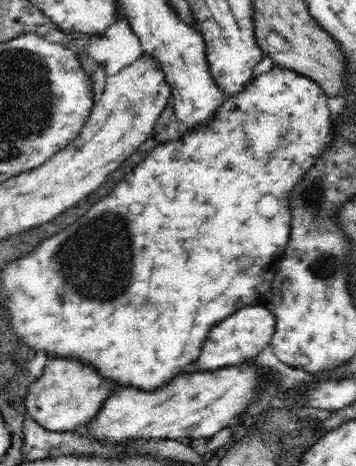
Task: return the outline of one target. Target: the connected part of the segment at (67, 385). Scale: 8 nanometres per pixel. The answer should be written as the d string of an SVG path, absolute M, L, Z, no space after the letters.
M50 356L44 374L30 384L25 405L27 414L46 430L70 431L94 420L108 394L110 384L108 380L104 380L104 376L100 376L100 372L96 372L96 368L80 364L78 360Z

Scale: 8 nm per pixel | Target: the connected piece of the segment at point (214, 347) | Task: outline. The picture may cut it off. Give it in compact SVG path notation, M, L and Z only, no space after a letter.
M266 307L240 308L240 312L228 316L228 320L224 320L222 324L216 324L216 328L212 328L212 332L208 334L208 340L204 342L204 348L202 348L202 354L200 354L200 360L196 366L204 368L204 370L216 370L253 359L262 352L262 348L271 343L275 326L276 319L269 310L266 310Z

